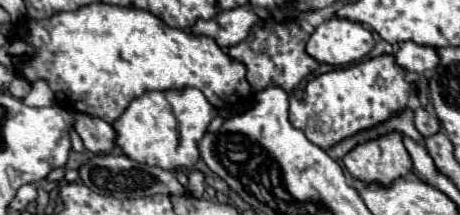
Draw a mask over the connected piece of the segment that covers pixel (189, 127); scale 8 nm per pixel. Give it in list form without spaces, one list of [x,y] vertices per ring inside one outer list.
[[[199,89],[183,91],[151,91],[129,103],[113,129],[117,133],[115,145],[133,161],[155,165],[167,171],[189,169],[199,161],[197,143],[215,117],[213,105]]]

